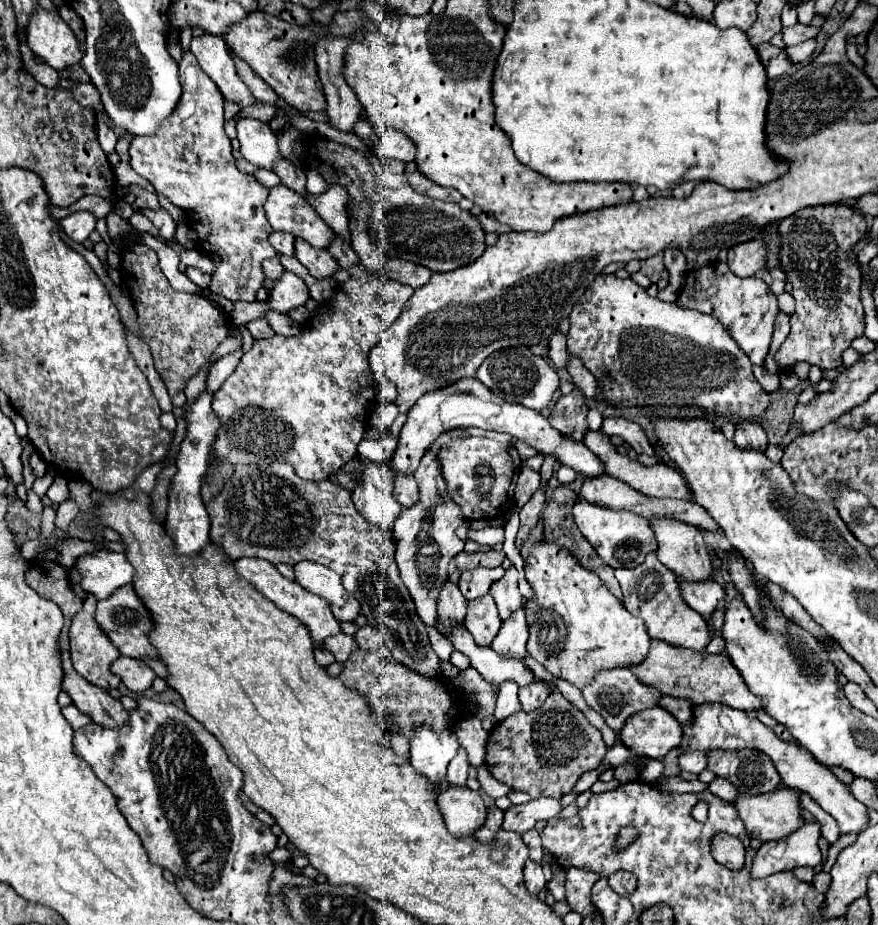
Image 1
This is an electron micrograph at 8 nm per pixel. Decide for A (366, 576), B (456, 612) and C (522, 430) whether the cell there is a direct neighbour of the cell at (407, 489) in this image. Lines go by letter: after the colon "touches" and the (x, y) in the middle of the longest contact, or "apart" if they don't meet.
A: apart
B: apart
C: touches (405, 473)

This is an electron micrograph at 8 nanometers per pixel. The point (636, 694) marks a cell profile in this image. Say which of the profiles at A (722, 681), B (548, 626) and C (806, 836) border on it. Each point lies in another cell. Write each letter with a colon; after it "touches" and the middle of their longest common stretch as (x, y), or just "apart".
A: touches (646, 683)
B: touches (605, 670)
C: apart

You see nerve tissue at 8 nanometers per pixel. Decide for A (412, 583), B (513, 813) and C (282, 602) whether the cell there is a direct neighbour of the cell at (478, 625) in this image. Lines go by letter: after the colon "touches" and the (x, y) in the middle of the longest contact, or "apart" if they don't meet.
A: apart
B: apart
C: apart

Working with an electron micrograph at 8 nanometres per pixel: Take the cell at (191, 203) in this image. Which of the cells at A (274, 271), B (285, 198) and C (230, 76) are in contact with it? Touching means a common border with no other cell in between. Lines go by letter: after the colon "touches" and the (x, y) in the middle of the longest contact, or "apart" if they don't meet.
A: touches (262, 262)
B: touches (265, 213)
C: touches (206, 74)

